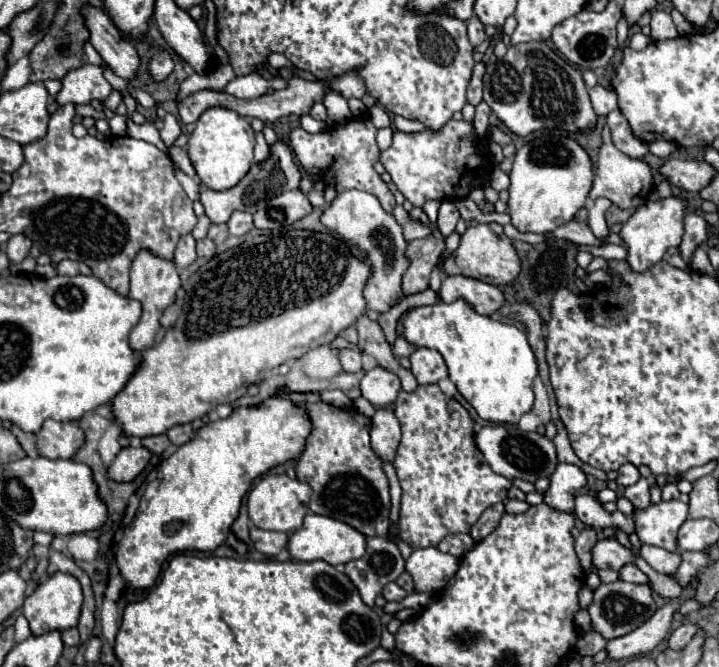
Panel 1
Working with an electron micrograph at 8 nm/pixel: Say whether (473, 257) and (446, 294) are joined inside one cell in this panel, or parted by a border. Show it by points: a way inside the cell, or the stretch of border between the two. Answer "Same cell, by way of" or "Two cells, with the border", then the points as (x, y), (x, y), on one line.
Two cells, with the border (446, 275), (468, 276), (469, 278), (476, 278), (503, 289)

